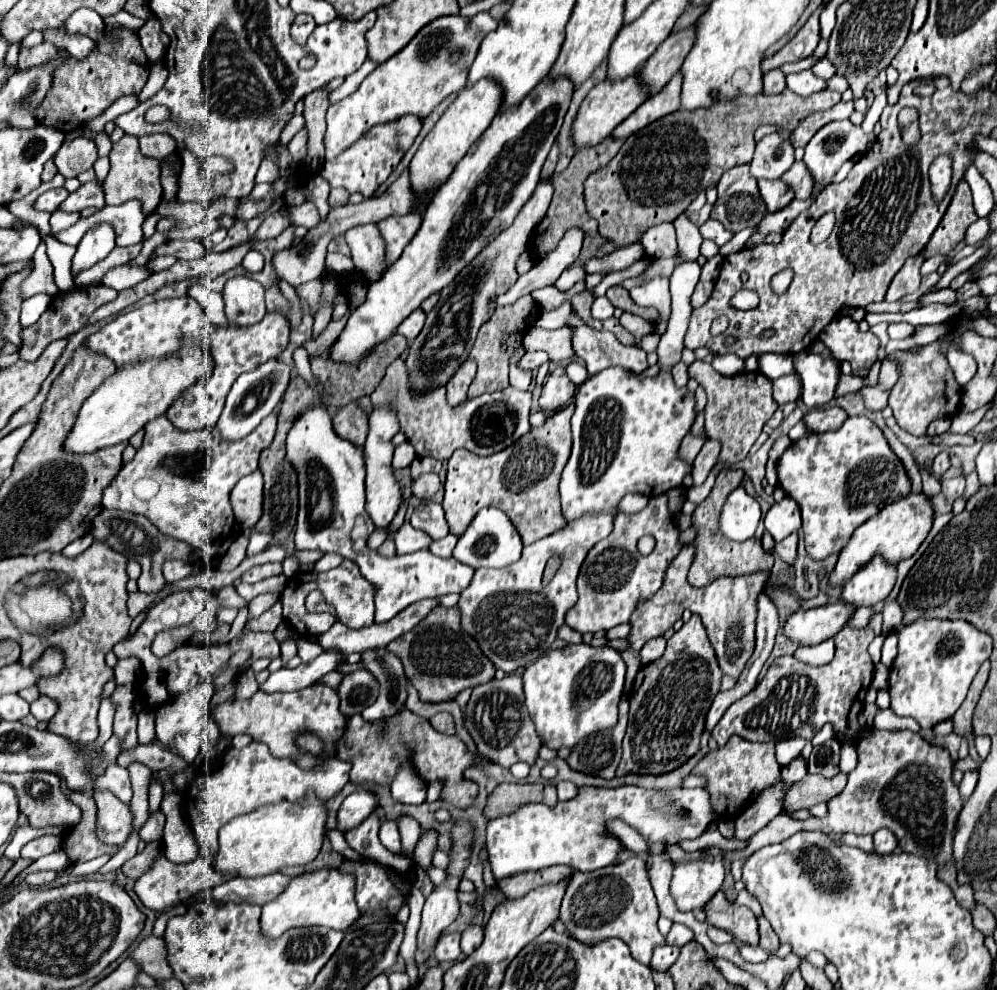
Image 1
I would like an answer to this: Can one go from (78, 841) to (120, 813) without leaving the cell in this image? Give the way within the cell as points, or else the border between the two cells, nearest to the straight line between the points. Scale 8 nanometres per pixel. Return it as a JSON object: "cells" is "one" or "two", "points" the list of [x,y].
{"cells":"two","points":[[91,794],[98,808],[96,821],[99,840],[108,845],[122,845]]}

